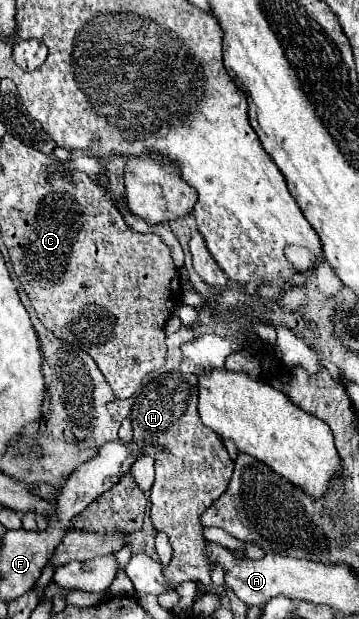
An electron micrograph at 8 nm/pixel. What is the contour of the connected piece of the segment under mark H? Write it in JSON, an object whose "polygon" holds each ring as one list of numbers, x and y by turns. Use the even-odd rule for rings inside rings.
{"polygon":[[167,372,155,376,141,388,141,392,135,396,131,418,133,436,141,436,141,440,157,440,157,444,165,444,165,448,169,448,169,456,155,460,155,482,151,488,153,526,163,530,173,546,173,558,167,566,163,566,163,576,171,586,185,580,195,580,209,592,211,560,207,556,201,514,227,490,233,474,233,462,225,452,225,466,215,466,219,452,225,446,221,438,201,422,197,400,199,386,195,372]]}

